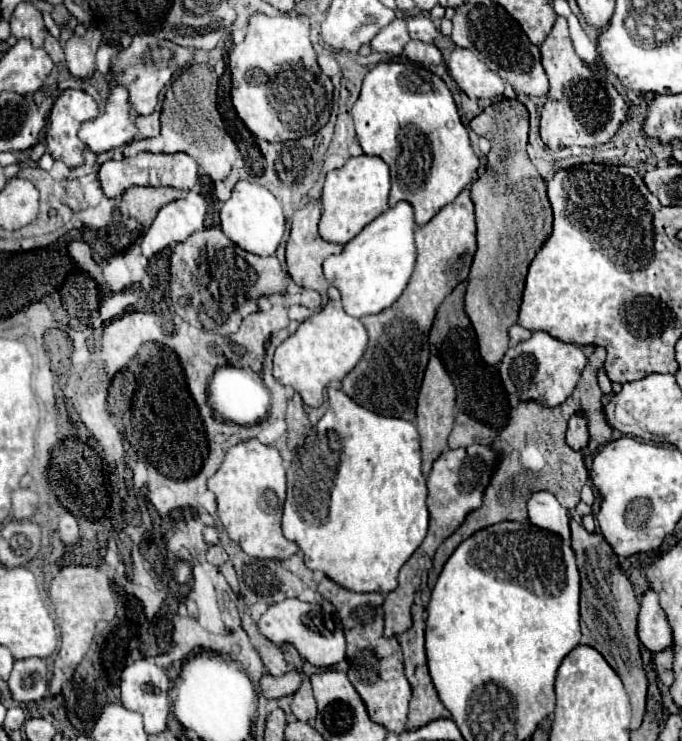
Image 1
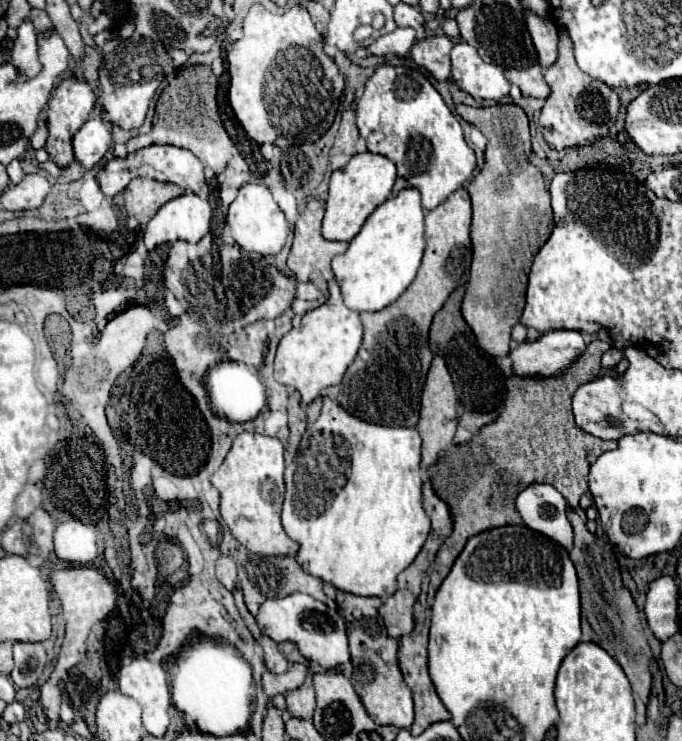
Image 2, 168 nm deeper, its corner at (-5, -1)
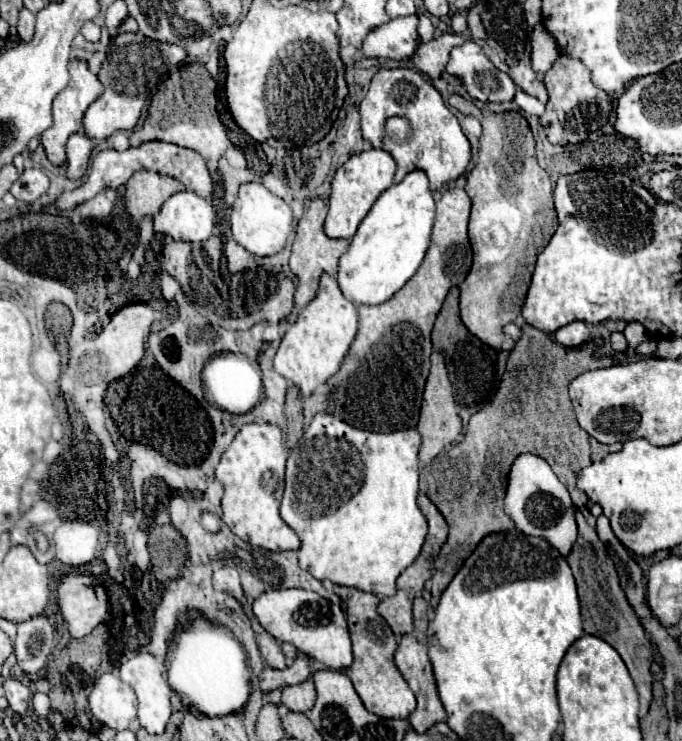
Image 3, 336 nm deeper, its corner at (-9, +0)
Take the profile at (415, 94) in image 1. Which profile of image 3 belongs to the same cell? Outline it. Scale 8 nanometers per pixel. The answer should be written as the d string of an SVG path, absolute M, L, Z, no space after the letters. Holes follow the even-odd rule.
M380 68L370 84L366 98L360 102L360 116L362 116L362 136L374 148L386 150L394 156L398 170L394 182L400 184L404 174L412 170L424 170L430 180L430 190L436 192L446 184L454 182L462 176L470 164L470 142L464 136L458 118L446 108L440 92L416 70L410 68L396 68L386 70ZM388 116L402 116L408 118L412 134L406 142L394 142L386 136L384 124Z

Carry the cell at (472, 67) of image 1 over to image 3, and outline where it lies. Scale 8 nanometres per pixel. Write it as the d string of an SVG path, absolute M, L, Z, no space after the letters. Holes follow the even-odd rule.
M472 40L452 50L446 72L458 76L468 94L476 100L506 102L514 98L516 84L508 74L496 70L494 64L484 56L482 48Z

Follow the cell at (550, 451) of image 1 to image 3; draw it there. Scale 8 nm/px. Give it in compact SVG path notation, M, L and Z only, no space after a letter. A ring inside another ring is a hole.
M524 324L522 338L508 356L508 366L494 400L470 418L464 442L448 450L444 458L438 455L429 468L420 472L419 492L436 504L450 526L448 540L440 550L436 572L432 576L434 598L442 594L486 534L516 528L512 518L504 514L504 494L508 488L510 466L520 454L536 454L544 458L568 488L574 506L580 508L588 504L588 496L576 482L580 470L592 464L588 458L590 436L580 430L576 422L568 398L568 384L588 370L612 364L610 358L596 358L596 350L598 346L594 342L584 344L578 350L568 350L554 342L544 330Z

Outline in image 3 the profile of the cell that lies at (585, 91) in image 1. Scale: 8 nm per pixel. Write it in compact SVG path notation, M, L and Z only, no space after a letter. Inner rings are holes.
M560 54L554 66L544 74L544 84L550 100L546 104L546 112L540 116L540 124L552 144L582 142L590 132L596 132L608 122L612 112L612 96L592 82L590 70L578 58Z

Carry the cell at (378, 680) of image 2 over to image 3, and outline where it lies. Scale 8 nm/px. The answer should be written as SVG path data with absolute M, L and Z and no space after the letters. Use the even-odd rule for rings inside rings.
M334 586L334 592L342 598L346 604L346 618L348 618L348 628L352 636L352 646L354 646L354 664L348 670L348 676L362 698L364 706L380 716L380 718L396 718L396 720L406 720L414 710L416 710L416 698L406 680L402 678L400 670L394 664L394 652L396 652L396 636L386 624L386 620L378 614L378 596L368 594L356 588L346 588L346 586Z

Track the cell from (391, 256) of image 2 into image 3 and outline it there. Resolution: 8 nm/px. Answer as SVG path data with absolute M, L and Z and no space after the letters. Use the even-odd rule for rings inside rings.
M422 170L410 172L400 184L392 184L374 202L350 248L340 256L338 284L342 294L354 304L382 304L390 300L420 268L430 244L434 224L434 198Z

